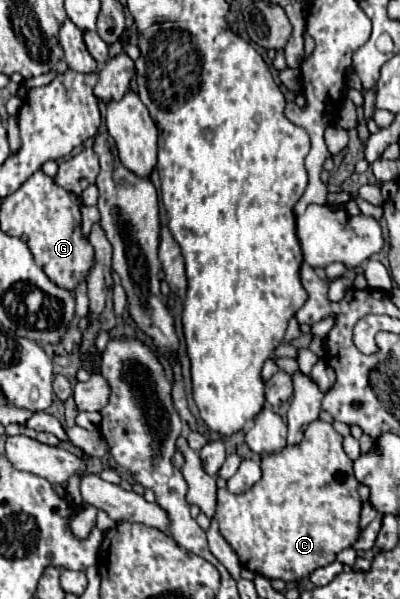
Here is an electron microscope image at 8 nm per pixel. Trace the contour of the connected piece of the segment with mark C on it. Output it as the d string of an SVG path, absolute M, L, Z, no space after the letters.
M322 420L310 424L304 432L304 440L294 448L286 446L278 456L264 456L262 478L252 490L238 496L220 488L216 494L218 532L234 548L240 564L250 572L286 583L309 577L316 568L334 562L342 548L350 548L354 544L360 530L360 508L358 480L352 472L352 460L342 450L342 436L332 428L332 424Z

